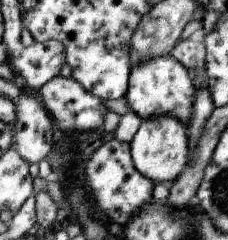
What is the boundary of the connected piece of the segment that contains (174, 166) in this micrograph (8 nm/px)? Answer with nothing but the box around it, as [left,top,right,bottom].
[129,116,190,184]

